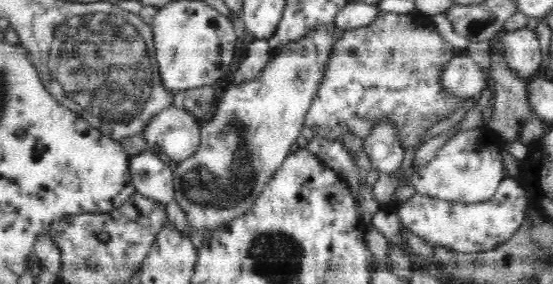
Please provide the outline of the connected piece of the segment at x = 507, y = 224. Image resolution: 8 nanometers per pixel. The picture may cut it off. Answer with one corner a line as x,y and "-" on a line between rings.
506,176
488,202
459,204
441,200
438,194
418,191
396,211
400,230
407,228
429,245
446,247
460,253
479,253
506,242
524,223
530,203
527,192
517,179

